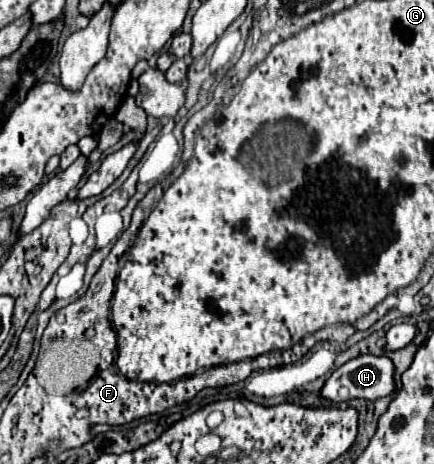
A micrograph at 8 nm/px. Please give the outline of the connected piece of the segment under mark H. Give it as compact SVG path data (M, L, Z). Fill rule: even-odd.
M359 355L351 361L347 361L345 365L337 367L331 377L325 381L325 385L321 387L321 397L329 399L333 403L343 403L343 401L351 401L351 399L367 399L367 401L375 401L379 397L389 395L395 389L393 383L393 363L389 357L381 355Z

